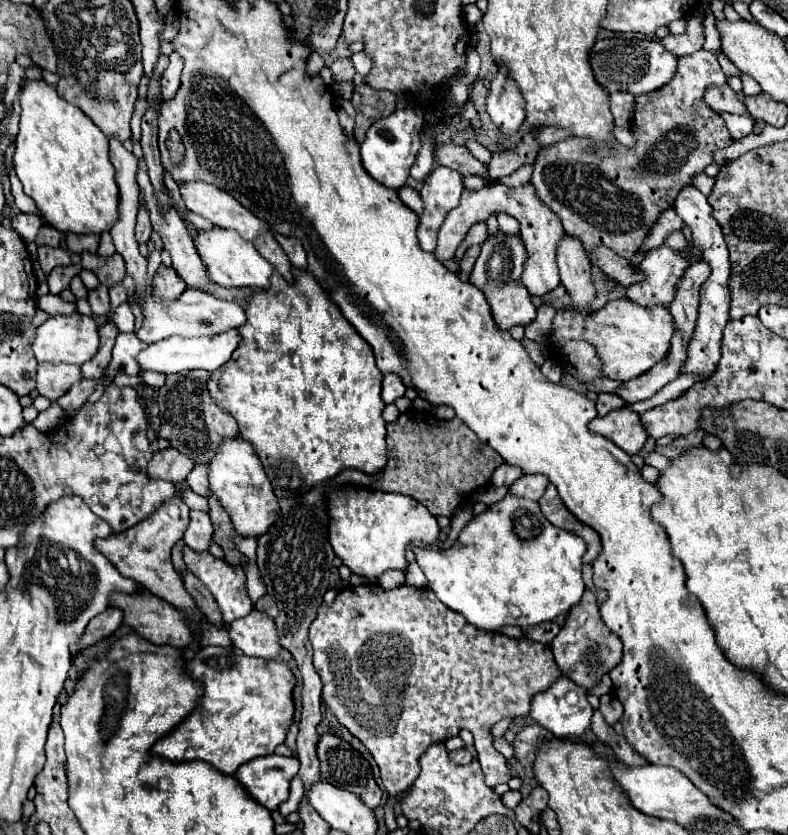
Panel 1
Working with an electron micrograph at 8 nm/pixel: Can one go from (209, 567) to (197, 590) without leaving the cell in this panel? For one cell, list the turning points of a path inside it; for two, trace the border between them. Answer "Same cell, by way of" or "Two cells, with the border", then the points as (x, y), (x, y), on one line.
Two cells, with the border (186, 569), (193, 572), (198, 581), (201, 581), (211, 591), (221, 609), (226, 625)

